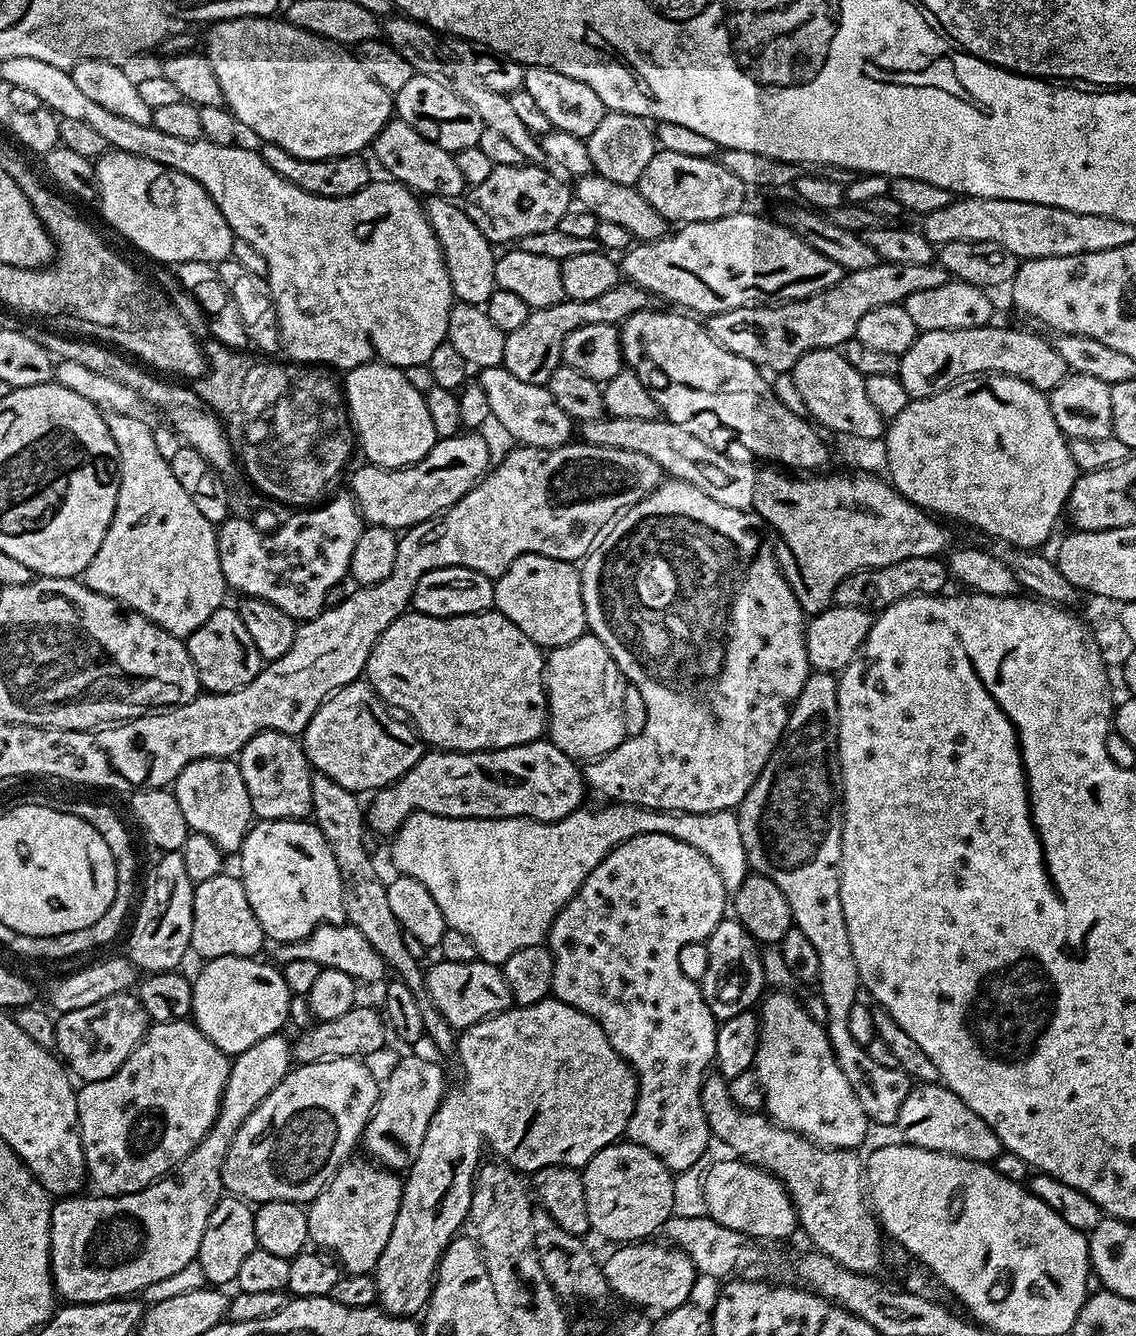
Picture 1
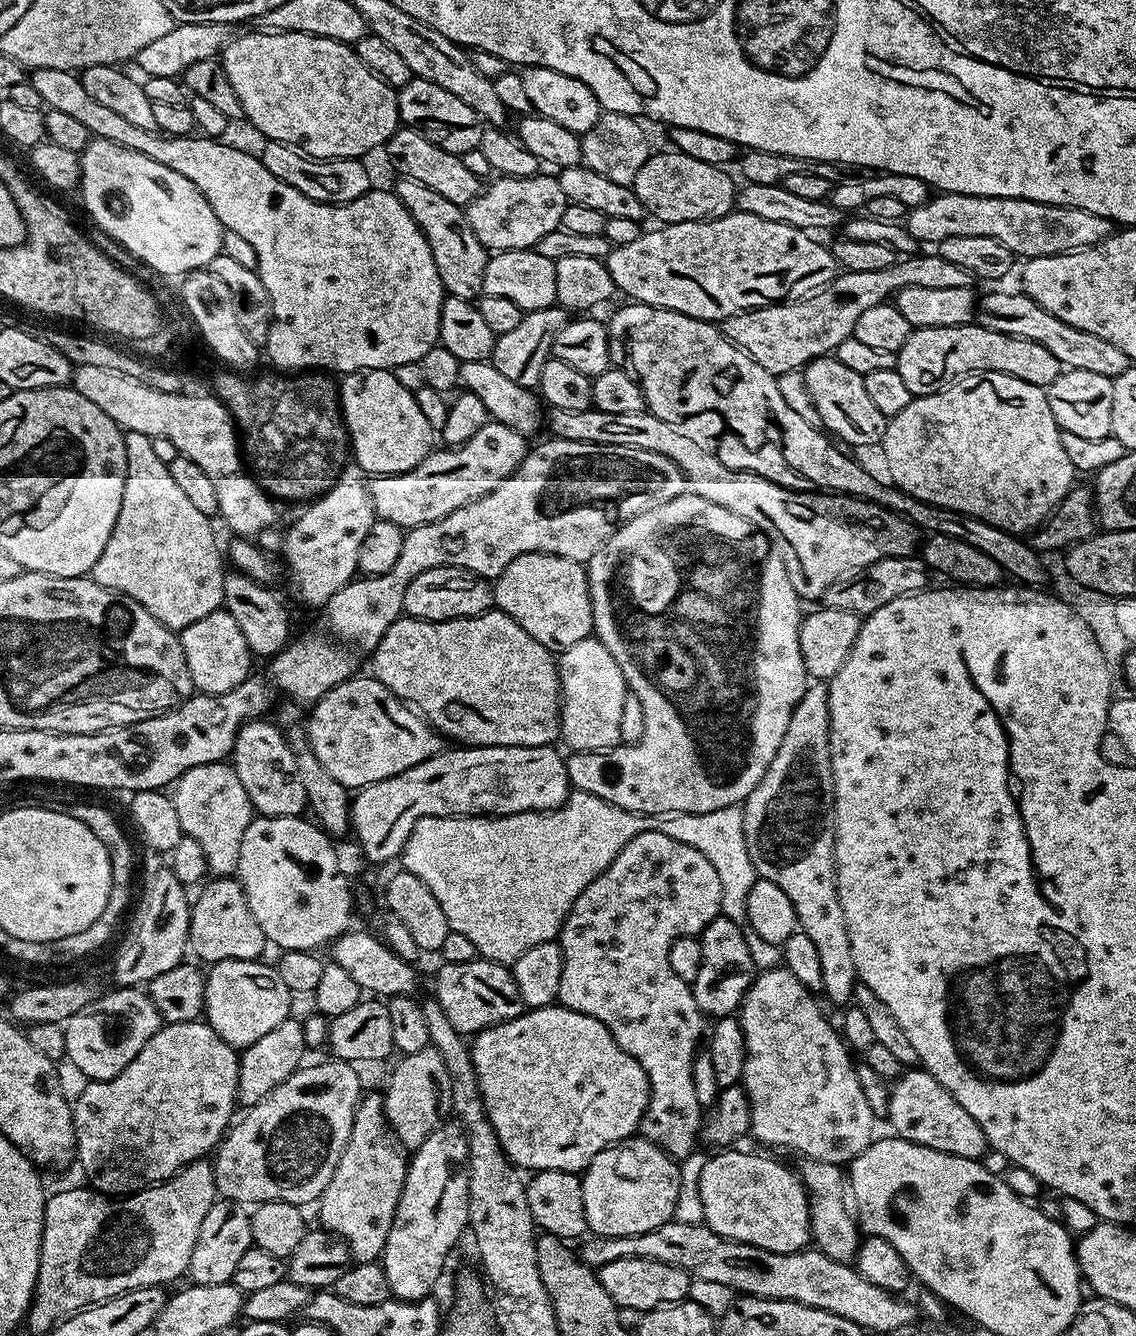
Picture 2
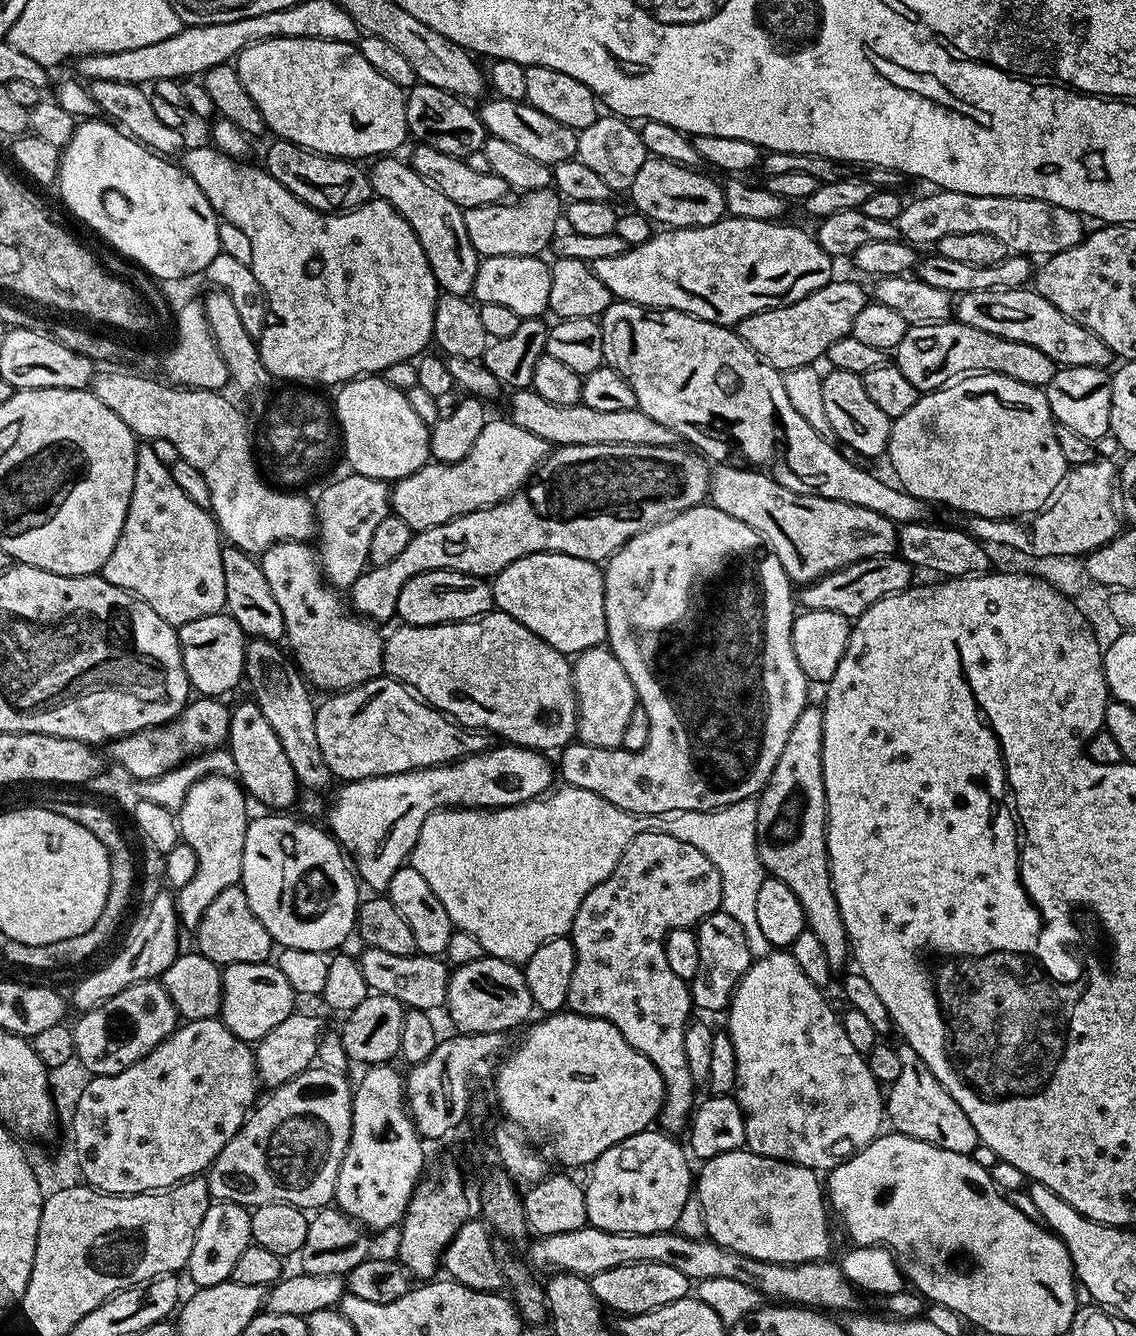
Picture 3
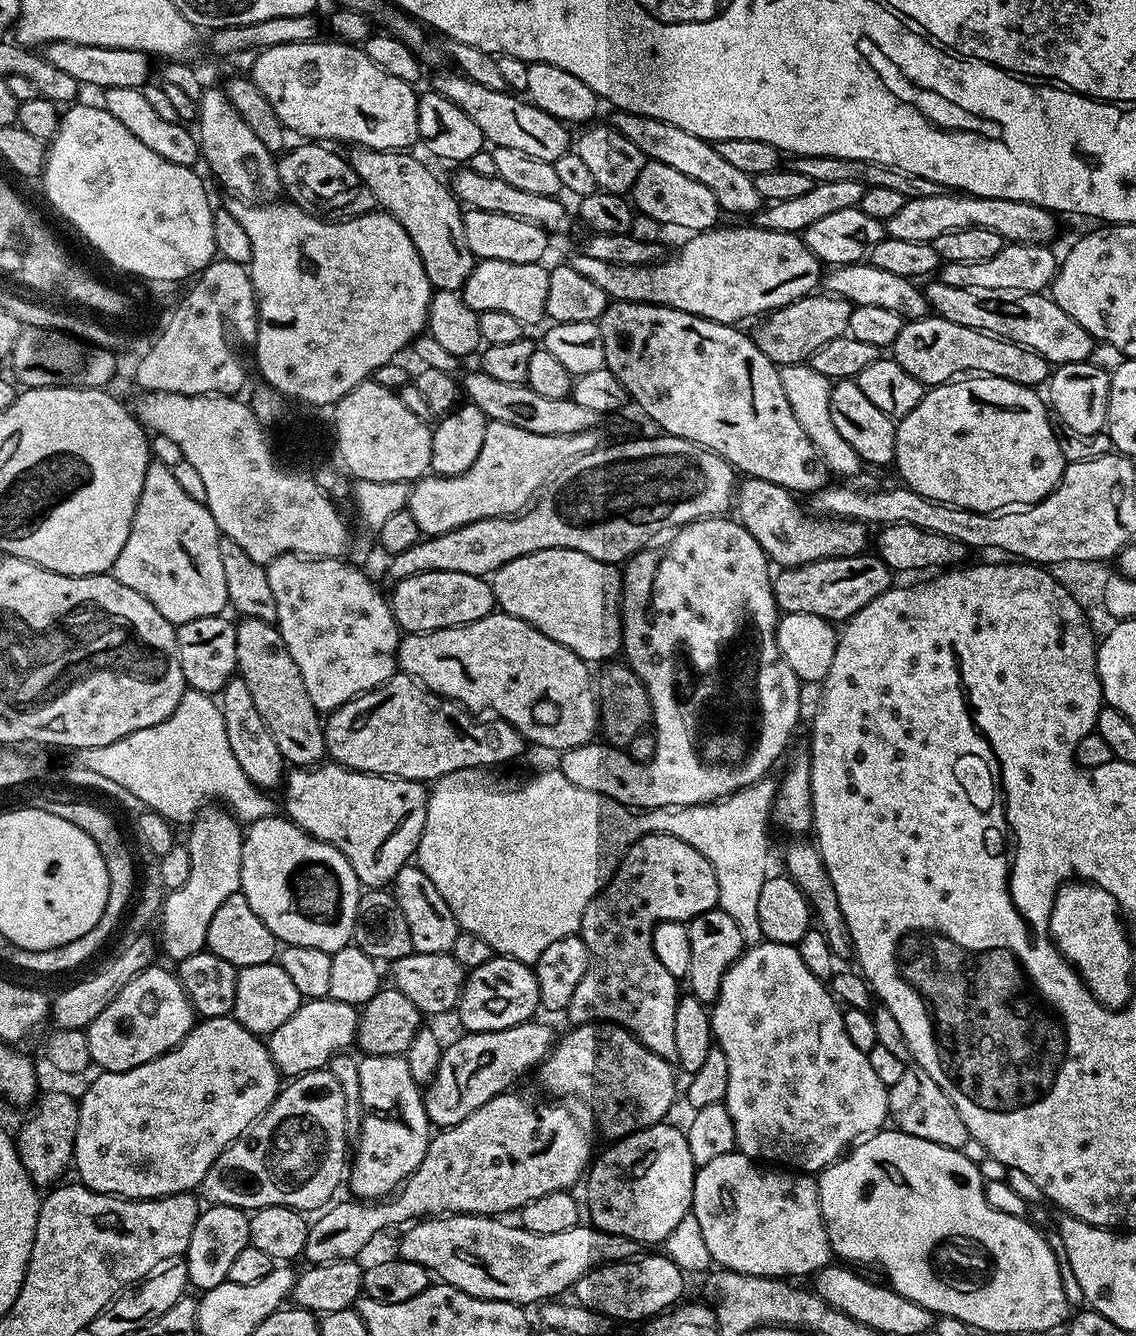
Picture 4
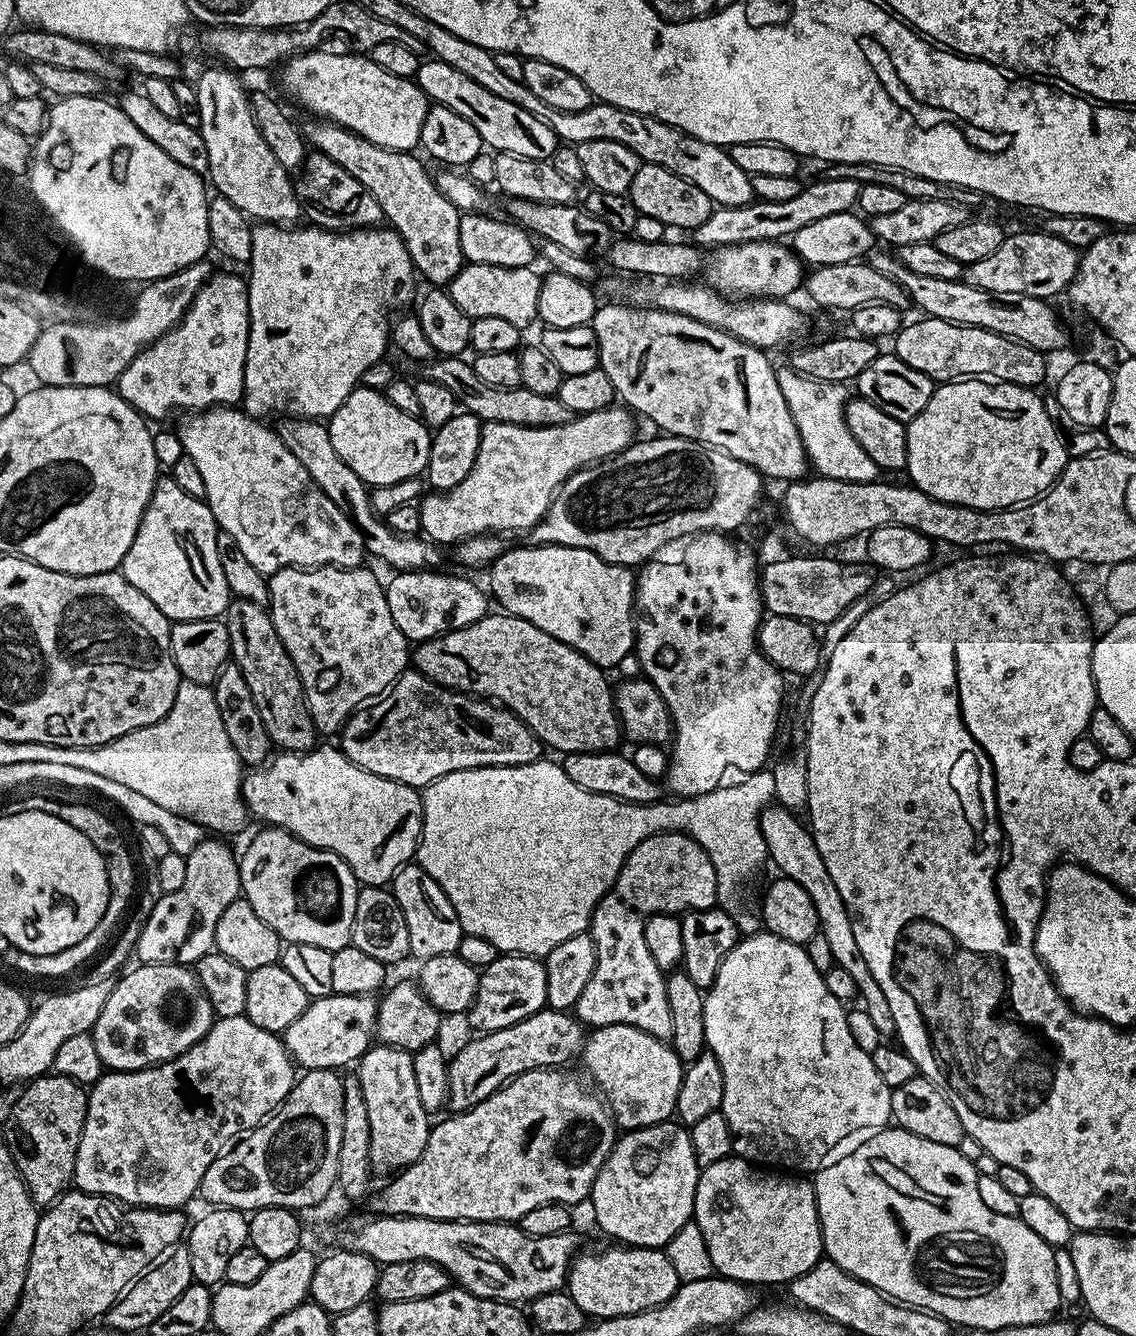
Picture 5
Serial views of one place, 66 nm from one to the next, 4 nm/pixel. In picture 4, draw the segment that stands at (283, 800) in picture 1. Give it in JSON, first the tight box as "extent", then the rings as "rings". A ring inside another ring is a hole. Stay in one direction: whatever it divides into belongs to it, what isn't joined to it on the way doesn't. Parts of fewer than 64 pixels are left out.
{"extent":[222,674,286,790],"rings":[[[239,674],[233,676],[224,688],[222,711],[226,722],[226,734],[230,738],[230,750],[234,750],[238,766],[242,766],[242,774],[246,774],[248,781],[261,790],[279,789],[286,776],[286,762],[278,750],[278,745],[274,743],[270,730],[266,730],[266,722],[262,722],[262,714],[258,714],[254,707],[254,698],[250,698],[250,690],[246,682],[242,682]]]}

